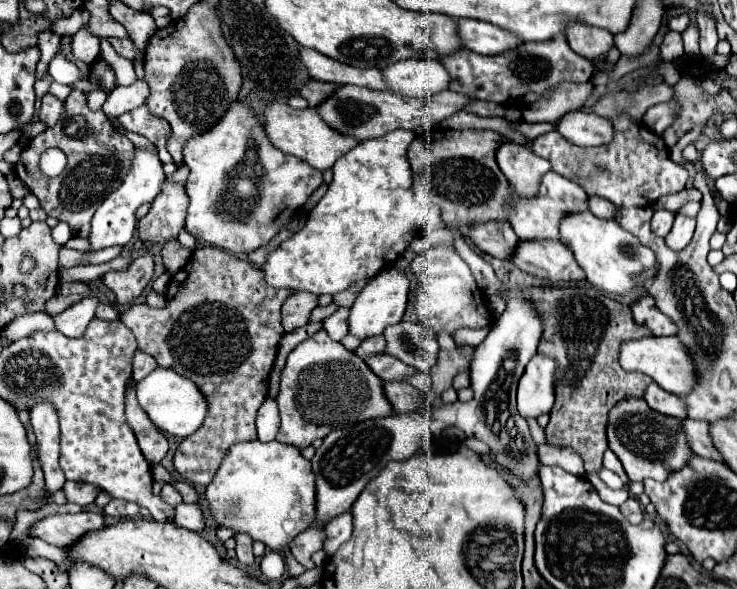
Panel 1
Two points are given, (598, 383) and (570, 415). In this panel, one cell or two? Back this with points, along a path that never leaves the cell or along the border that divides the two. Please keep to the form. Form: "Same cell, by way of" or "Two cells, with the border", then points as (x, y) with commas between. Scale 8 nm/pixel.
Same cell, by way of (591, 410)

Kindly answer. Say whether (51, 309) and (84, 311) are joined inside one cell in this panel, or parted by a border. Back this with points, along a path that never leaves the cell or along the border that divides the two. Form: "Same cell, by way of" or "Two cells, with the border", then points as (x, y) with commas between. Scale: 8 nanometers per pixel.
Two cells, with the border (53, 317), (61, 314), (66, 308), (82, 299)

